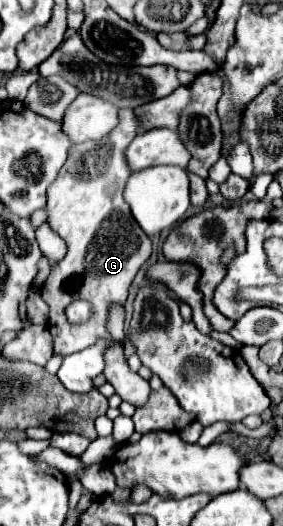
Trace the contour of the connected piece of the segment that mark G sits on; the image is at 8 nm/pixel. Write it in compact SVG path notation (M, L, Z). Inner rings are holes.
M123 108L119 112L117 128L101 142L81 142L71 146L69 158L61 168L57 180L47 190L49 226L65 240L67 256L51 270L41 292L51 308L49 332L53 337L53 350L57 356L69 356L93 346L97 340L105 340L109 346L105 350L105 378L121 396L121 400L143 406L149 398L149 382L127 366L123 344L117 344L107 330L109 306L125 304L129 296L129 286L135 274L151 256L151 240L135 222L125 198L123 188L131 176L131 168L125 160L125 150L129 142L137 136L139 118L133 110ZM73 300L87 300L93 306L93 318L87 324L71 326L65 318L65 308Z

